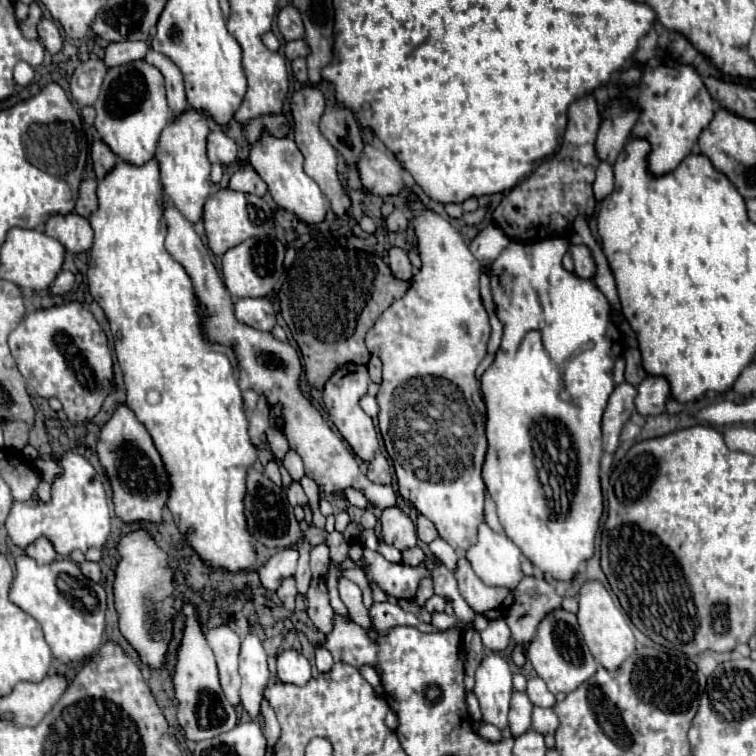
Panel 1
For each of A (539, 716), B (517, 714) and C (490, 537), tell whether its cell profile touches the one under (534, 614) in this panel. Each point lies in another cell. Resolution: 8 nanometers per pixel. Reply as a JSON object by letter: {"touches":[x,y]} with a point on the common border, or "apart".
{"A":"apart","B":"apart","C":{"touches":[519,582]}}

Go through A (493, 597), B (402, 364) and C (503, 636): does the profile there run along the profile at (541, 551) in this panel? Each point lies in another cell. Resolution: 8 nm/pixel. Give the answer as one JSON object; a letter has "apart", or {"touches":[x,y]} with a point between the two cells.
{"A":"apart","B":{"touches":[486,437]},"C":"apart"}

